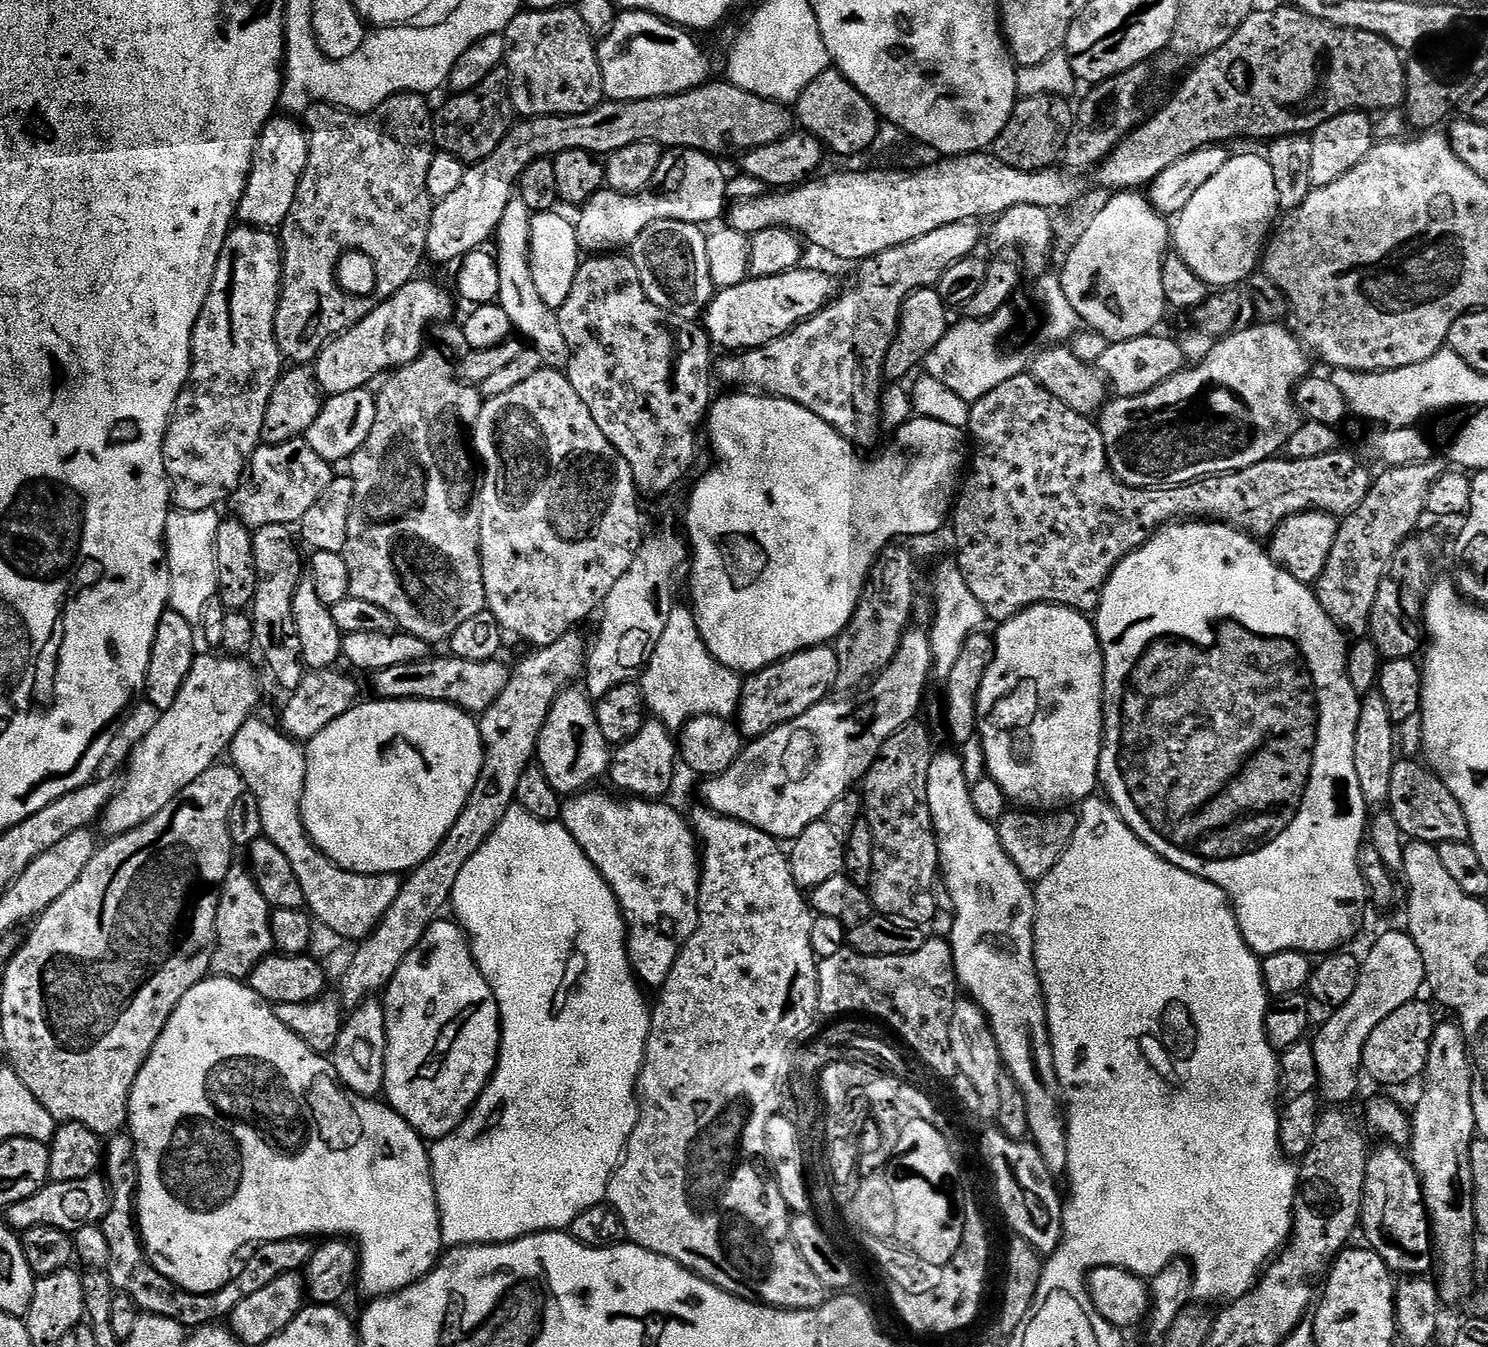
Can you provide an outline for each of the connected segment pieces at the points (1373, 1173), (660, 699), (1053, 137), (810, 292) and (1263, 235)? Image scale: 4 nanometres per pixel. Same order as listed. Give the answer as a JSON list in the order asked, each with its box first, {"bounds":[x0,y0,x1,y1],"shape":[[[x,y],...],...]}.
[{"bounds":[1360,1146,1434,1278],"shape":[[[1384,1146],[1371,1153],[1366,1166],[1366,1186],[1364,1187],[1364,1201],[1362,1202],[1362,1214],[1360,1215],[1360,1228],[1362,1236],[1366,1239],[1367,1247],[1377,1252],[1386,1262],[1388,1269],[1393,1274],[1402,1275],[1404,1278],[1416,1278],[1421,1274],[1428,1274],[1434,1268],[1434,1245],[1432,1242],[1432,1229],[1428,1218],[1428,1211],[1424,1208],[1424,1195],[1420,1189],[1420,1179],[1416,1168],[1407,1155],[1404,1156],[1399,1147]]]},{"bounds":[638,606,741,730],"shape":[[[686,606],[684,608],[673,607],[666,628],[662,632],[662,638],[658,640],[655,650],[649,656],[638,683],[641,690],[644,691],[647,711],[670,730],[683,728],[687,720],[693,720],[696,716],[735,717],[740,704],[741,677],[731,668],[722,666],[709,654],[709,650],[697,628],[695,613]]]},{"bounds":[994,96,1076,172],"shape":[[[1038,96],[1038,97],[1026,97],[1020,98],[1016,101],[1016,108],[1010,114],[1010,118],[1006,122],[1006,126],[998,134],[994,145],[994,155],[1000,159],[1006,166],[1014,166],[1014,170],[1026,170],[1027,172],[1040,172],[1043,168],[1053,167],[1061,159],[1064,147],[1068,141],[1068,135],[1072,132],[1072,126],[1076,123],[1076,113],[1073,105],[1068,105],[1069,101],[1063,96]]]},{"bounds":[702,266,837,354],"shape":[[[799,266],[774,277],[747,278],[740,285],[719,289],[702,316],[702,328],[709,341],[717,349],[725,348],[723,351],[728,354],[764,350],[803,320],[821,312],[837,299],[836,280],[824,272],[806,267]]]},{"bounds":[1175,152,1281,290],"shape":[[[1252,152],[1245,156],[1229,155],[1226,166],[1175,217],[1175,255],[1182,257],[1186,266],[1213,289],[1228,290],[1231,284],[1243,285],[1257,271],[1281,212],[1267,155],[1255,156]]]}]

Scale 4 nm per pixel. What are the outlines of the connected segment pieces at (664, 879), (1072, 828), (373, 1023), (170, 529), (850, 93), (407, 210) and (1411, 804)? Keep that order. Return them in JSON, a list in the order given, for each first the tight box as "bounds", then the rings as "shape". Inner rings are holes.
[{"bounds":[559,790,702,989],"shape":[[[585,790],[569,795],[560,805],[559,823],[582,846],[586,858],[602,874],[624,914],[628,930],[628,961],[641,985],[659,989],[668,980],[670,970],[686,942],[696,932],[700,917],[700,870],[702,852],[691,823],[684,820],[668,802],[643,798],[615,800],[604,792]]]},{"bounds":[998,810,1077,882],"shape":[[[1009,810],[998,825],[1002,850],[1018,866],[1024,879],[1039,882],[1066,854],[1076,833],[1077,813],[1068,810]]]},{"bounds":[330,999,386,1098],"shape":[[[379,999],[368,1000],[347,1013],[338,1034],[338,1042],[330,1053],[330,1059],[339,1083],[348,1091],[369,1098],[381,1095],[386,1062],[386,1020],[384,1006]]]},{"bounds":[164,508,222,626],"shape":[[[216,508],[193,512],[173,510],[164,521],[166,563],[172,579],[170,608],[171,611],[182,614],[182,618],[186,618],[186,622],[194,626],[199,625],[208,603],[217,599],[220,590],[216,565],[216,539],[222,516],[218,513]]]},{"bounds":[794,70,882,156],"shape":[[[829,70],[810,82],[794,105],[794,116],[805,133],[816,137],[829,153],[856,156],[875,145],[882,117],[874,105],[843,74]]]},{"bounds":[276,92,434,366],"shape":[[[401,92],[398,96],[390,97],[385,104],[379,104],[374,111],[365,112],[363,114],[349,112],[343,108],[338,108],[325,103],[317,103],[315,106],[308,108],[306,112],[306,118],[308,118],[308,120],[306,119],[306,128],[310,133],[308,137],[308,161],[306,162],[306,170],[302,174],[302,182],[298,186],[298,194],[294,198],[294,206],[286,218],[286,222],[280,225],[278,229],[280,247],[284,253],[284,282],[280,286],[280,301],[278,302],[278,310],[276,311],[276,341],[282,350],[288,350],[288,348],[292,348],[292,356],[294,359],[296,359],[293,361],[295,361],[297,365],[304,366],[309,362],[315,361],[316,357],[320,354],[321,348],[325,348],[326,345],[328,345],[332,340],[336,339],[341,332],[348,331],[352,325],[357,324],[362,318],[369,316],[370,313],[376,309],[377,301],[390,299],[390,297],[393,296],[396,291],[399,290],[399,288],[406,286],[411,282],[411,280],[417,279],[419,272],[416,271],[418,271],[420,268],[420,259],[423,261],[428,251],[428,227],[430,226],[430,218],[432,217],[432,209],[434,207],[434,201],[427,189],[427,175],[430,171],[430,164],[434,155],[434,112],[431,107],[428,109],[428,104],[424,100],[427,99],[425,99],[425,97],[419,92]],[[345,252],[361,252],[362,254],[366,254],[374,262],[374,266],[376,267],[376,290],[374,296],[377,301],[373,299],[372,296],[350,296],[347,292],[343,292],[343,290],[340,289],[340,284],[338,281],[336,281],[336,264],[340,261],[340,257],[343,256]]]},{"bounds":[1386,759,1468,846],"shape":[[[1397,759],[1394,775],[1390,777],[1386,808],[1409,841],[1421,840],[1439,846],[1446,842],[1468,840],[1466,814],[1462,814],[1458,798],[1454,798],[1454,794],[1450,794],[1450,790],[1436,777],[1435,772],[1419,759]]]}]

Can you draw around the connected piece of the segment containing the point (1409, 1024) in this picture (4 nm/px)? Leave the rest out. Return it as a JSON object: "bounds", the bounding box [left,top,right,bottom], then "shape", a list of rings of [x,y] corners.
{"bounds":[1362,998,1438,1084],"shape":[[[1417,998],[1406,1006],[1398,1006],[1398,1010],[1394,1010],[1390,1018],[1378,1022],[1374,1034],[1366,1038],[1362,1068],[1367,1079],[1369,1076],[1380,1084],[1408,1084],[1411,1080],[1419,1081],[1423,1077],[1430,1054],[1430,1042],[1438,1023],[1438,1017],[1432,1013],[1433,1005],[1425,1000]]]}

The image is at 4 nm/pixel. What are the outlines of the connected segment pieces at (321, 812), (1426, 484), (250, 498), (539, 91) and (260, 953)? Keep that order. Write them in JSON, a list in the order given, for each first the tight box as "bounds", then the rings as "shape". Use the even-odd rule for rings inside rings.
[{"bounds":[302,698,484,876],"shape":[[[372,698],[369,704],[357,703],[346,714],[342,714],[326,730],[322,730],[312,740],[307,741],[306,755],[306,786],[304,787],[304,797],[302,798],[302,818],[304,819],[304,829],[308,831],[308,837],[312,843],[332,861],[337,867],[345,872],[355,872],[358,876],[373,876],[374,874],[407,874],[412,869],[418,867],[446,838],[450,826],[458,822],[458,814],[466,806],[474,786],[478,782],[478,774],[482,770],[484,761],[484,743],[480,737],[479,723],[469,713],[460,708],[442,702],[430,702],[429,700],[382,700]]]},{"bounds":[1314,462,1442,641],"shape":[[[1436,462],[1398,466],[1397,468],[1385,467],[1384,473],[1377,475],[1372,481],[1370,494],[1366,494],[1362,506],[1354,510],[1349,516],[1339,521],[1334,546],[1330,550],[1330,558],[1326,558],[1326,566],[1320,577],[1316,579],[1314,591],[1316,600],[1326,610],[1326,614],[1334,622],[1339,632],[1353,641],[1365,639],[1369,635],[1368,623],[1374,610],[1374,598],[1378,598],[1378,590],[1388,573],[1388,567],[1396,552],[1404,545],[1404,541],[1417,531],[1416,523],[1420,515],[1425,515],[1426,501],[1430,496],[1430,489],[1442,475],[1442,468]]]},{"bounds":[230,438,334,528],"shape":[[[297,438],[281,444],[264,444],[257,448],[248,462],[246,475],[230,497],[235,519],[249,528],[266,526],[296,526],[306,510],[322,498],[326,486],[334,478],[333,465],[324,460],[309,446],[307,439]]]},{"bounds":[502,8,605,118],"shape":[[[559,8],[545,12],[522,10],[502,33],[506,42],[507,87],[510,89],[515,115],[520,118],[533,116],[581,116],[605,103],[602,70],[596,53],[598,44],[586,30],[576,8]]]},{"bounds":[211,866,273,981],"shape":[[[233,866],[218,889],[220,901],[216,915],[216,938],[212,948],[211,975],[247,981],[248,975],[273,951],[270,918],[272,913],[254,882],[251,871],[244,866]]]}]

